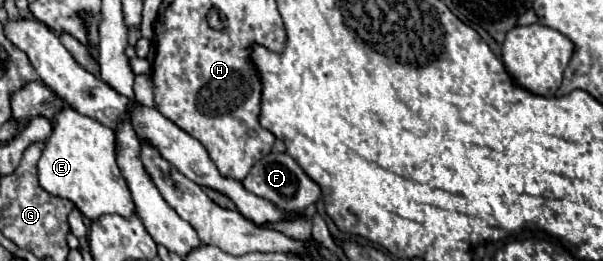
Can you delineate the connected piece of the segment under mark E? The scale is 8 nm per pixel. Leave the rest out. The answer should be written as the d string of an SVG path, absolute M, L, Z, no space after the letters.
M63 107L55 117L53 131L45 141L45 149L37 163L37 175L39 185L47 193L69 199L91 221L107 213L117 213L123 217L135 213L131 193L115 161L113 131L71 107Z

